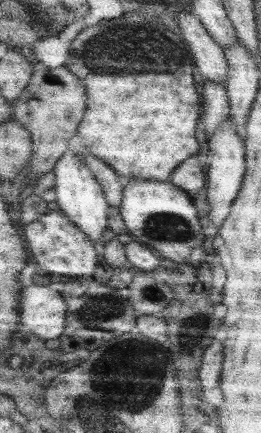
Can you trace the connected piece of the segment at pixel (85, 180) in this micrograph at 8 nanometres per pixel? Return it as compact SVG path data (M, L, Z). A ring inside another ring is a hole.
M76 150L64 152L60 156L60 160L54 166L54 194L56 194L56 204L58 210L68 218L68 222L72 222L90 242L98 242L102 238L102 232L108 230L106 228L106 208L110 206L104 198L104 192L100 188L100 184L96 182L96 178L80 164L82 160L78 156L74 156Z

